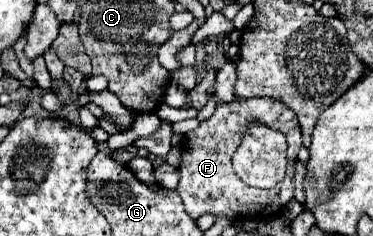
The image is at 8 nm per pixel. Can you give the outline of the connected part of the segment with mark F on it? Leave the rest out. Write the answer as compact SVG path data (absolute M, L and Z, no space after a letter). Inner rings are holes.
M255 97L247 101L235 99L231 105L219 105L213 117L203 121L195 131L187 133L181 145L183 161L181 161L181 181L177 187L177 193L183 199L185 211L199 219L201 215L215 215L215 217L271 217L281 213L283 205L293 195L293 175L295 175L295 161L297 151L301 147L301 129L297 123L297 115L293 109L285 107L281 101L273 101L271 97ZM247 121L263 121L263 125L271 129L279 129L287 137L289 145L289 165L287 175L281 183L277 183L273 189L257 189L245 185L239 177L235 177L231 167L231 157L235 149L239 147L239 141L243 139L243 129L247 127Z

